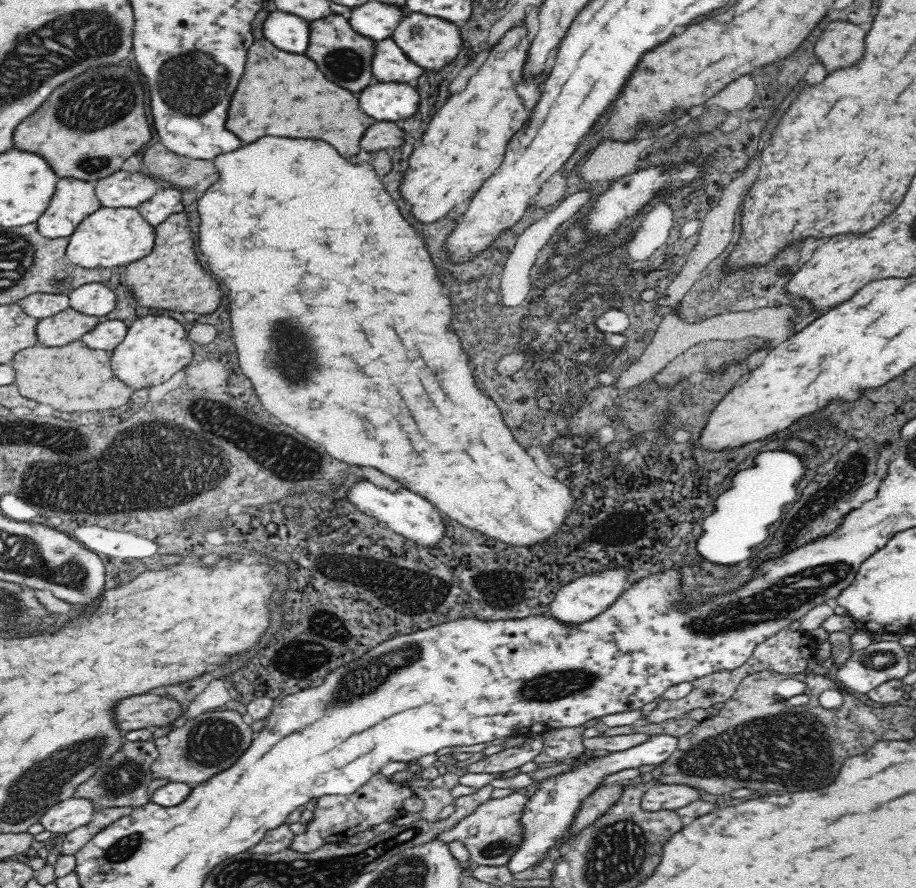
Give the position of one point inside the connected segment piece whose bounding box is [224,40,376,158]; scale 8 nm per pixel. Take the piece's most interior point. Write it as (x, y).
(284, 95)

